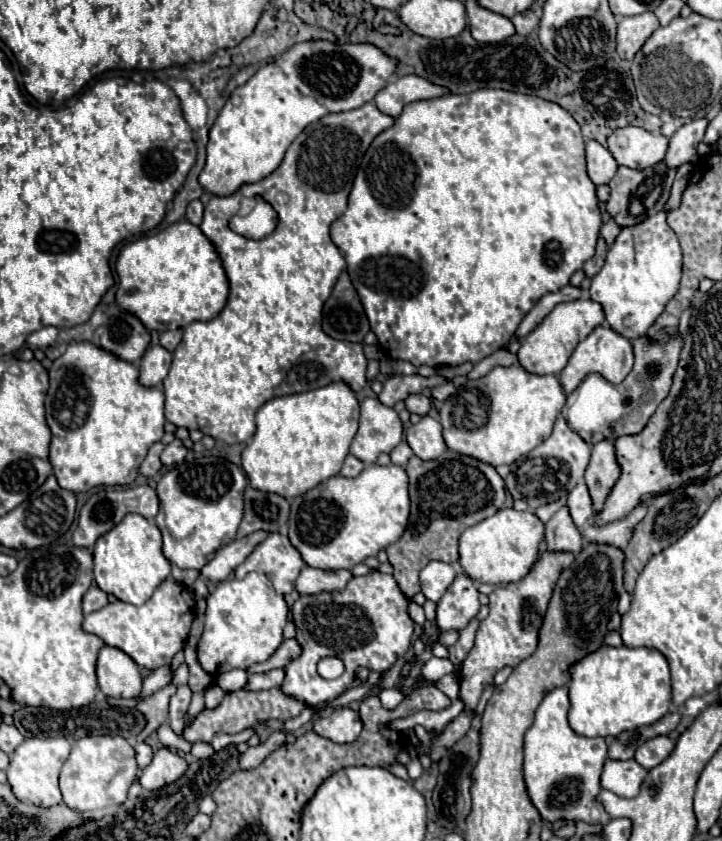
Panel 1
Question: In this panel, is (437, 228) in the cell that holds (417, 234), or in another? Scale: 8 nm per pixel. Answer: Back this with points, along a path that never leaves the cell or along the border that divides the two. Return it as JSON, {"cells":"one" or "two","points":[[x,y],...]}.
{"cells":"one","points":[[417,233]]}

